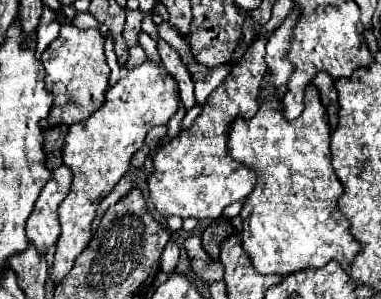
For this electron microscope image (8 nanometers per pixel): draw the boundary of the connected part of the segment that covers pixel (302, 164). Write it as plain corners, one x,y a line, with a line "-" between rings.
264,84
262,90
266,98
260,100
258,114
250,120
238,118
228,134
230,156
246,164
258,176
258,184
254,186
254,192
246,198
244,208
240,212
240,218
244,220
244,228
240,230
244,250
248,252
258,274
288,276
306,268
322,268
330,260
336,260
344,268
348,268
354,256
360,254
362,244
354,240
354,236
350,234
348,218
338,210
338,198
344,192
344,186
334,174
330,162
332,152
330,152
328,114
318,98
318,90
314,90
314,86
306,88
306,98
304,98
306,110
294,122
288,122
282,116
280,106
274,98
274,88
270,84

